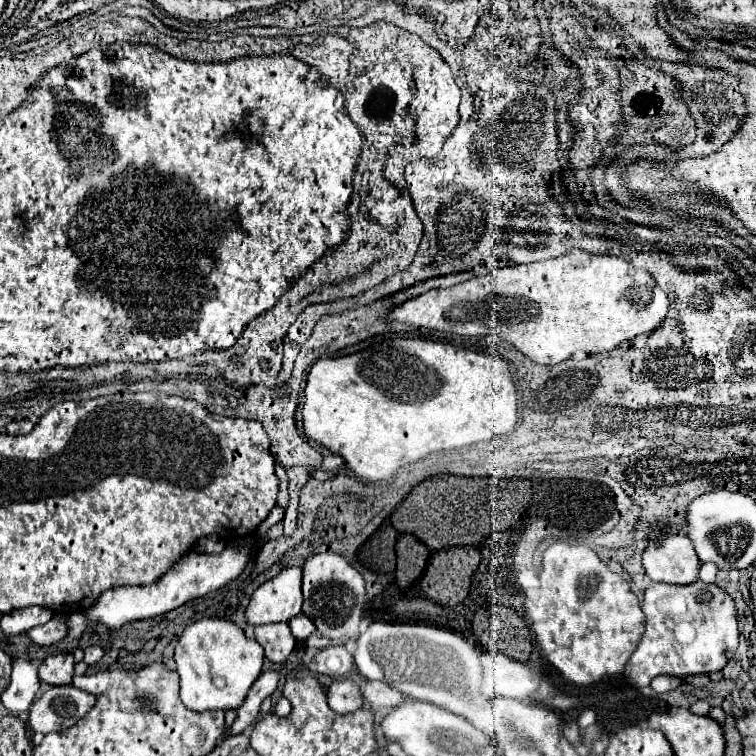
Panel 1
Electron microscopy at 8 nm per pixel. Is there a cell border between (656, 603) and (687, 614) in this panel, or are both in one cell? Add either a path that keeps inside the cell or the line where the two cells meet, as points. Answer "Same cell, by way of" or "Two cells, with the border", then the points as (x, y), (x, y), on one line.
Same cell, by way of (672, 614)

